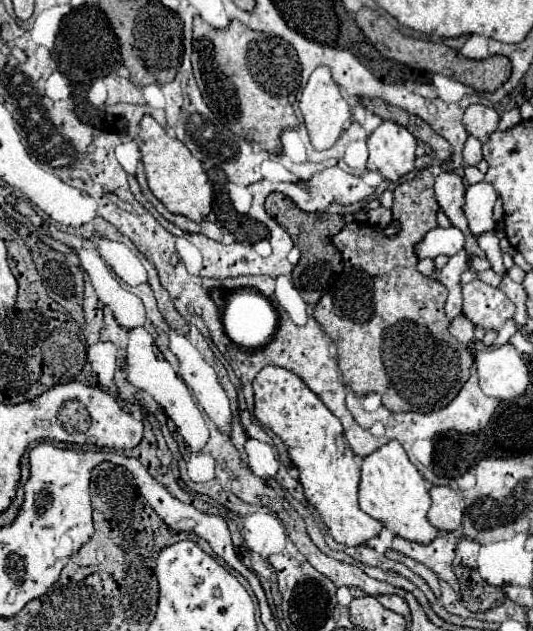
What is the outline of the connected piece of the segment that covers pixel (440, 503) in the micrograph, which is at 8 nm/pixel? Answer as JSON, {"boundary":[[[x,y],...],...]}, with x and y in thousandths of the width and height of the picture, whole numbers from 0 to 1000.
{"boundary":[[[812,770],[805,777],[805,786],[812,792],[805,805],[805,827],[824,840],[824,843],[850,843],[865,834],[872,796],[869,789],[842,770]]]}

